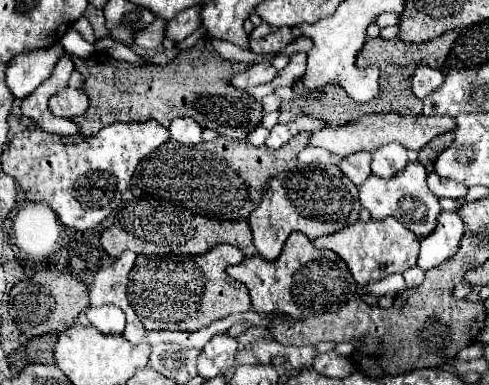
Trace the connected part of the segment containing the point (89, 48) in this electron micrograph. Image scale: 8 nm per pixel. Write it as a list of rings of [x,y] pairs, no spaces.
[[[70,28],[64,36],[62,36],[62,46],[66,50],[68,56],[76,56],[76,58],[86,58],[94,52],[94,44],[86,42],[74,28]]]

